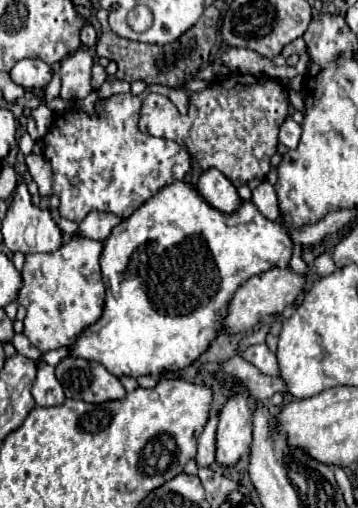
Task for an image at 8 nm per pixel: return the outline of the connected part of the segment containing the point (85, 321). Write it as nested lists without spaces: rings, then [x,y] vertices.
[[[72,238],[52,254],[28,254],[22,268],[22,288],[18,302],[28,310],[24,318],[24,336],[40,350],[72,346],[78,336],[92,326],[104,310],[106,286],[100,274],[98,258],[104,244],[88,238]]]

